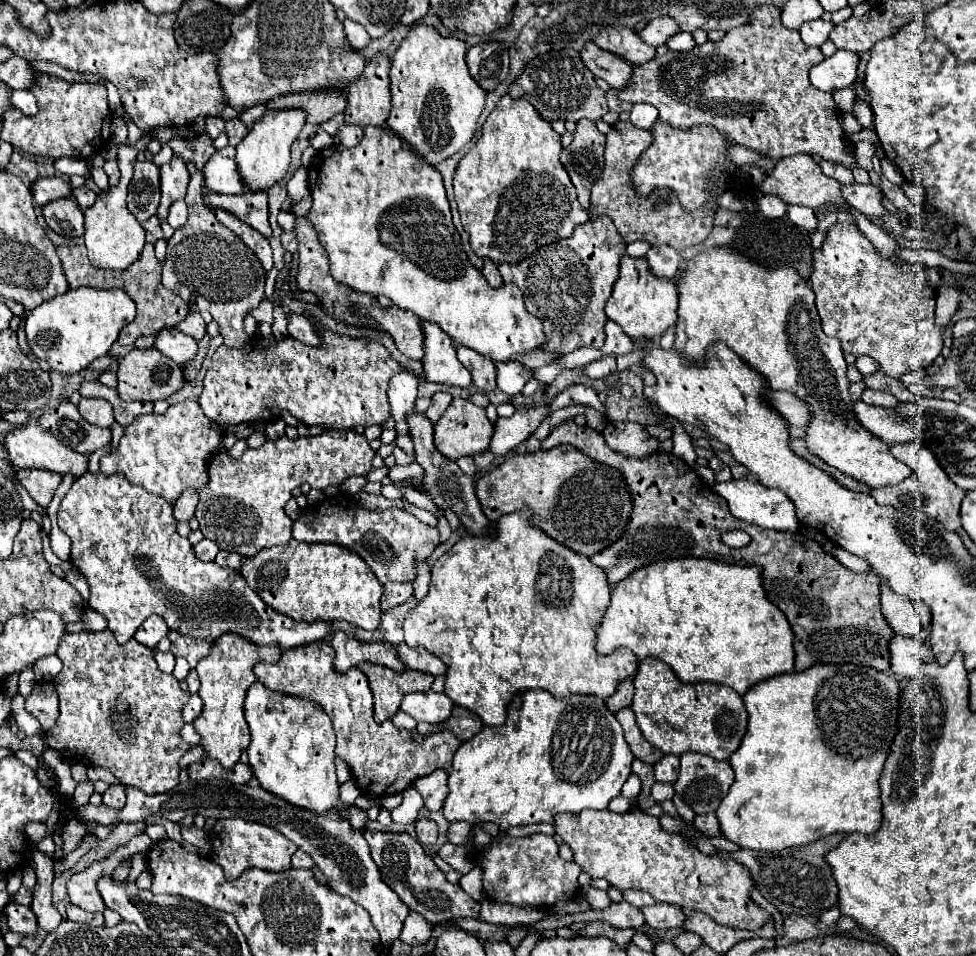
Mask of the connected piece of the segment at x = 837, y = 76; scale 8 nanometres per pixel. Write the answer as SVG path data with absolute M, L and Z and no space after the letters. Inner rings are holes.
M838 50L834 56L816 64L810 70L810 82L822 92L834 92L840 88L848 88L856 80L860 56L848 50Z

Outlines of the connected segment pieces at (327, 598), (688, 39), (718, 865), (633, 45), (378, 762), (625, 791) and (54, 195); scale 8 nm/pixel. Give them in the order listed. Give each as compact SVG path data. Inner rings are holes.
M294 538L286 544L278 544L266 550L260 550L256 556L246 558L242 566L242 576L248 586L274 610L298 620L346 620L364 630L376 630L380 624L380 594L382 584L370 570L370 566L352 550L338 544L318 544L318 542L296 542Z
M680 32L680 34L672 36L672 38L666 42L666 46L668 46L670 50L674 50L674 52L690 52L690 50L696 48L696 42L694 42L694 38L692 38L690 32Z
M632 808L624 814L612 810L582 810L580 814L558 814L554 820L556 834L572 848L574 862L592 878L606 878L620 890L640 888L650 892L658 902L698 910L722 926L760 930L772 920L772 914L752 900L754 882L746 866L706 856L688 846L680 834L668 834L660 828L658 818Z
M606 26L606 30L594 36L594 44L606 52L626 58L632 64L646 64L656 56L656 48L646 46L646 42L626 26Z
M326 640L284 650L276 664L258 662L254 674L270 690L314 700L326 710L336 732L336 756L348 762L360 792L368 796L382 798L402 792L412 780L428 776L438 768L450 770L452 766L452 756L460 746L458 738L452 732L420 736L416 730L398 730L390 720L376 724L372 718L372 692L364 672L356 666L348 672L336 672L334 648Z
M632 774L632 776L626 780L624 788L622 788L622 796L624 796L624 798L638 798L638 794L640 794L640 788L642 788L642 782L640 782L640 778L638 778L636 774Z
M52 176L52 178L42 178L42 180L32 182L30 190L32 190L34 200L36 200L40 206L44 206L44 204L48 204L48 202L52 202L52 200L58 200L58 198L66 198L66 196L72 194L72 190L68 188L66 180L56 178L56 176Z

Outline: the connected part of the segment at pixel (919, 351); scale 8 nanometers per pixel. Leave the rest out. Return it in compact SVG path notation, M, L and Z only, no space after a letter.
M834 224L824 244L814 250L814 272L810 276L816 294L816 308L826 336L838 338L846 354L872 356L886 376L898 378L918 368L928 368L942 350L942 330L934 326L934 288L926 282L922 266L894 266L890 260L878 256L872 244L862 236L854 224Z

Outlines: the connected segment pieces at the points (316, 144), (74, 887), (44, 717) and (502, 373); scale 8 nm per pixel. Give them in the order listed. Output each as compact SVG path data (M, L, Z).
M319 128L316 131L315 136L310 140L310 143L316 151L320 151L324 148L331 146L334 143L334 141L332 136L330 136L322 128Z
M112 852L110 856L106 856L106 860L92 862L82 872L72 874L68 880L70 902L88 912L102 912L106 906L102 902L102 896L98 894L98 878L112 874L116 866L118 862L114 862L114 852Z
M36 682L32 694L26 698L26 710L32 712L44 732L48 732L58 718L58 694L52 682Z
M504 362L498 364L498 388L510 396L522 392L524 384L530 380L532 370L520 362Z

